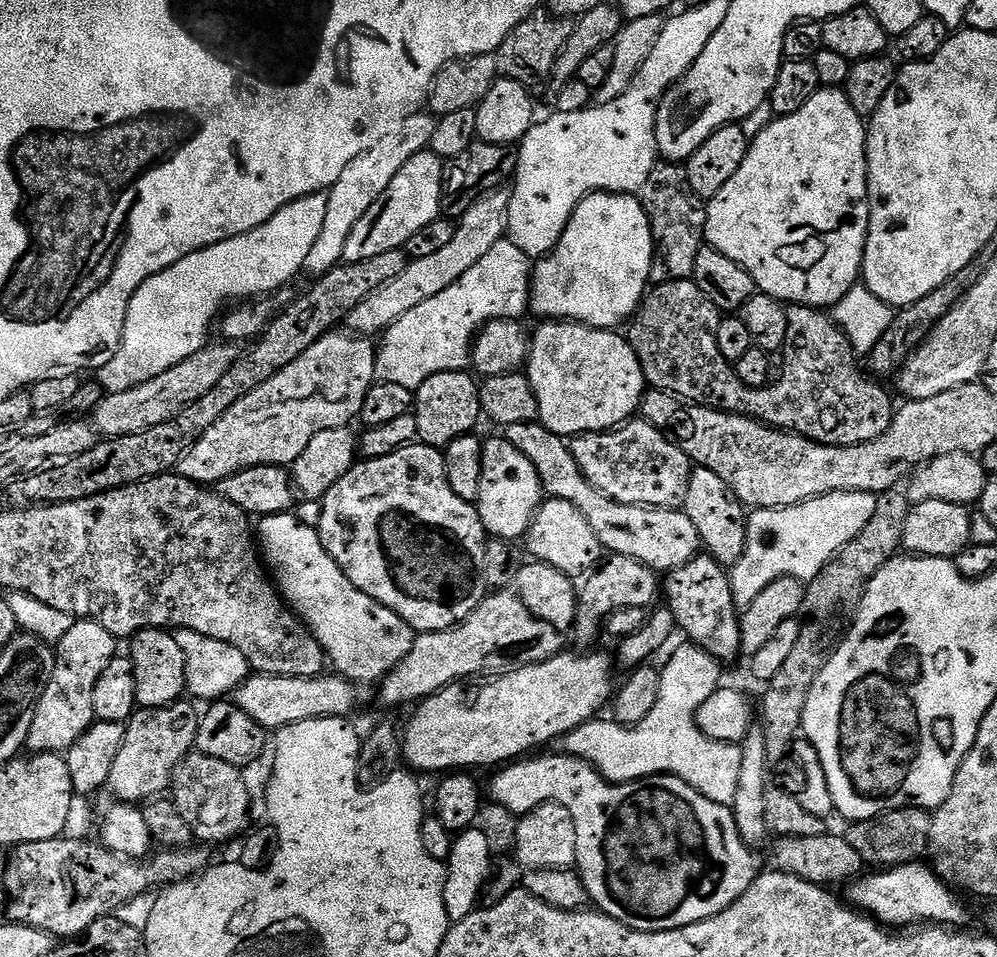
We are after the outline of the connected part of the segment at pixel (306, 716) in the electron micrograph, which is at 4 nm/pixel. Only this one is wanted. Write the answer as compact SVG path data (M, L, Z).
M265 672L252 674L236 689L234 703L246 710L246 714L250 714L250 718L254 718L254 722L261 724L265 730L279 730L291 724L318 718L347 717L352 714L348 712L356 708L357 685L339 674L328 675L294 678Z

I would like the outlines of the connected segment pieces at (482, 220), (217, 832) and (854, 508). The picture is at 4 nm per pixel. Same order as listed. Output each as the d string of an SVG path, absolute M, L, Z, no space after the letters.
M507 191L487 192L479 200L475 200L470 210L466 210L466 214L459 217L454 238L442 250L427 255L426 258L413 259L406 266L406 270L402 270L402 274L394 278L394 282L386 282L386 286L374 290L365 300L358 302L358 306L354 306L354 310L348 312L347 327L353 333L369 338L375 337L375 332L377 334L387 332L391 324L402 318L402 314L410 314L410 310L426 302L426 298L442 294L446 286L454 286L454 282L458 282L458 278L462 278L462 274L466 274L466 270L470 270L474 262L478 262L489 252L494 242L505 239L507 219Z
M198 751L188 753L176 767L170 785L170 799L199 843L222 844L238 840L249 829L250 790L243 776L241 769Z
M835 492L818 498L810 498L801 504L785 508L757 508L748 516L746 550L742 558L729 569L731 593L739 611L744 611L762 590L780 577L793 577L805 582L813 580L835 556L866 530L866 522L874 518L876 496L870 492Z

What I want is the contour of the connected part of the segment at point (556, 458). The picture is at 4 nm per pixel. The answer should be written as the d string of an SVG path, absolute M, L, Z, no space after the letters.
M518 422L503 429L504 439L514 446L538 470L540 485L551 499L570 502L594 526L601 549L614 556L625 556L642 562L657 574L667 574L686 566L696 556L701 555L702 545L694 522L683 510L674 508L645 508L643 504L623 504L602 494L582 474L574 458L569 441L565 437L546 430L539 422Z

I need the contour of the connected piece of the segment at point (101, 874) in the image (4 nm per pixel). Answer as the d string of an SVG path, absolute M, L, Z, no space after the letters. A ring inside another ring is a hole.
M59 836L53 840L47 840L46 842L30 842L29 844L17 844L15 848L11 849L10 855L12 856L8 860L8 869L4 872L4 888L8 891L8 916L7 919L13 924L25 924L31 928L37 928L43 932L49 932L54 938L79 938L84 935L90 926L94 926L94 922L98 922L104 916L111 916L119 913L120 907L123 904L131 902L135 896L144 896L151 888L155 890L163 889L165 886L171 886L174 884L181 884L183 880L191 880L193 876L200 875L205 868L209 867L210 860L208 856L203 852L205 850L200 846L189 846L187 848L170 848L167 850L157 851L155 854L149 855L143 860L127 860L124 856L114 854L109 848L104 847L99 842L93 842L91 844L88 840L68 840L64 836Z

